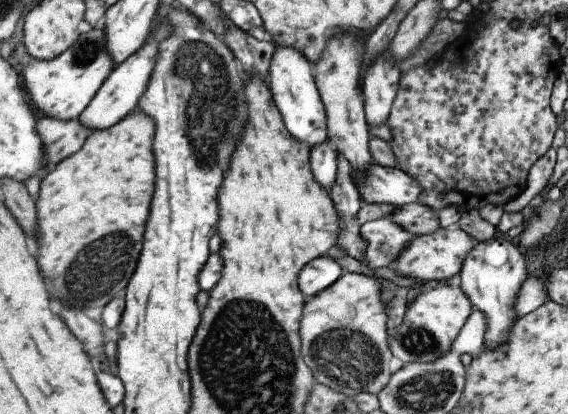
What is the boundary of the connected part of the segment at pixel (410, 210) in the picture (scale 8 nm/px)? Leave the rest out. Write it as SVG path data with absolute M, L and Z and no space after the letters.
M416 202L394 208L394 212L386 219L410 231L414 236L425 235L440 228L438 215L429 206Z

